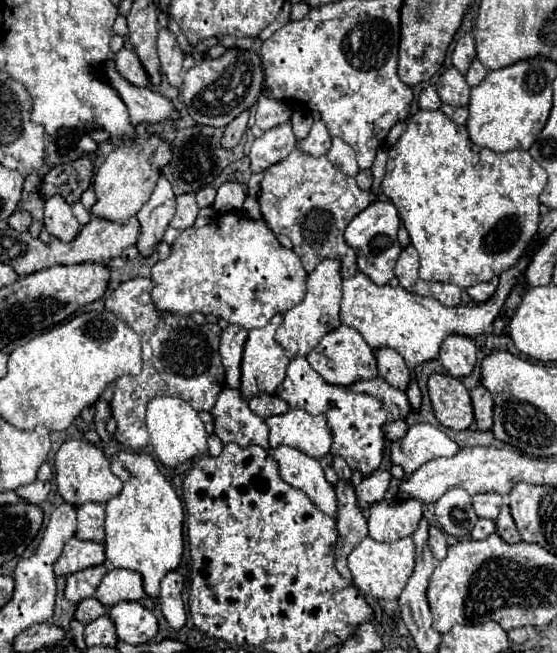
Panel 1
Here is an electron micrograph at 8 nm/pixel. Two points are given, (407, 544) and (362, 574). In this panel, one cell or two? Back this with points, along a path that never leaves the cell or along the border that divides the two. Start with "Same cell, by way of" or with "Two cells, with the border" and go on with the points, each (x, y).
Same cell, by way of (393, 555), (379, 578)

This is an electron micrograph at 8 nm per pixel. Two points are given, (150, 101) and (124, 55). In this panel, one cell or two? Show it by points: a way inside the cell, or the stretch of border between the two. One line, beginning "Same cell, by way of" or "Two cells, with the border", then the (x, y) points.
Two cells, with the border (114, 57), (116, 69), (119, 71), (120, 77), (124, 78), (124, 81), (129, 81), (133, 86), (148, 87)

